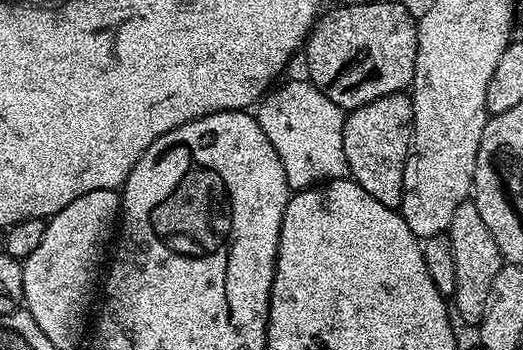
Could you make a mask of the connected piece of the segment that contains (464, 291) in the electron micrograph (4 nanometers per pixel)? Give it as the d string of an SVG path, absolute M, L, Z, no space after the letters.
M471 200L458 204L446 233L454 248L454 269L458 276L454 295L455 313L458 318L458 313L460 313L460 318L464 322L479 324L488 307L494 276L498 276L498 272L506 264L504 257L494 236L490 236L490 228L486 228L486 223L482 220L482 215L478 212L475 202Z

